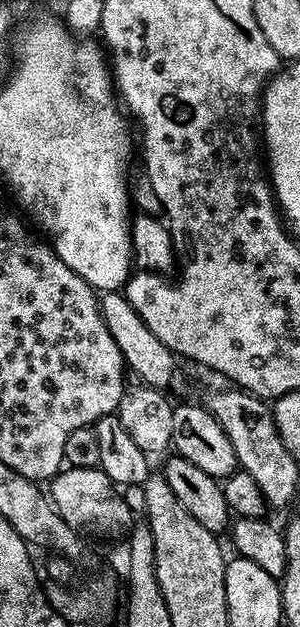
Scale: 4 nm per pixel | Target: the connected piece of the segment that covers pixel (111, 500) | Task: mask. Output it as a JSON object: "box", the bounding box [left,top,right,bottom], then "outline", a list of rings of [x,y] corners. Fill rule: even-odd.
{"box":[51,467,135,538],"outline":[[[99,467],[69,468],[62,468],[51,482],[51,498],[59,515],[82,535],[94,533],[97,537],[124,538],[132,530],[135,518],[128,503],[121,498],[122,490],[114,485],[113,480]]]}

